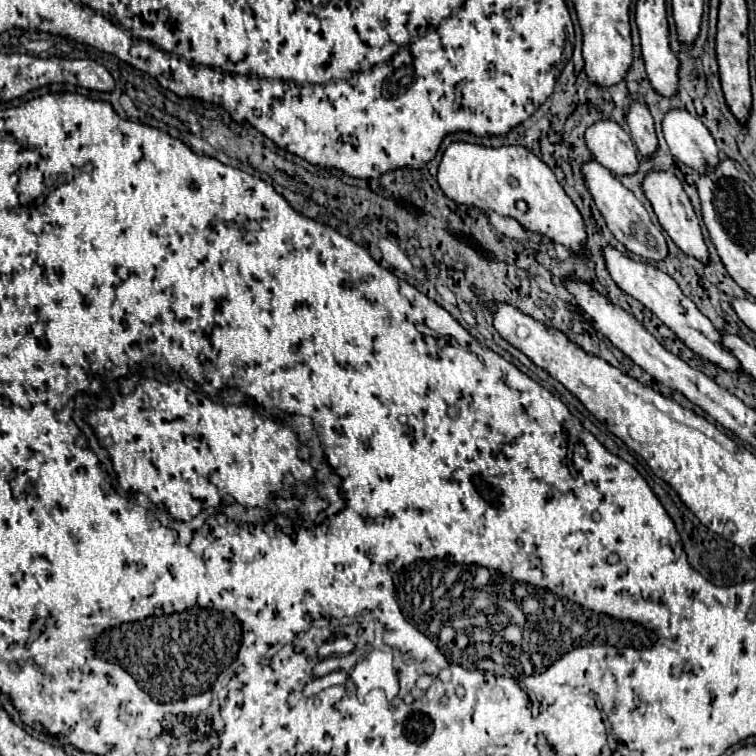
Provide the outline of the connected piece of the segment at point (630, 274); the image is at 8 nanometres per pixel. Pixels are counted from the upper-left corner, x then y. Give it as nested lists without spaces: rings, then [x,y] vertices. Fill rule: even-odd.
[[[604,246],[602,256],[606,262],[606,270],[610,272],[612,280],[618,284],[618,288],[622,288],[626,294],[636,298],[638,302],[642,302],[648,310],[652,310],[672,332],[676,332],[676,336],[690,350],[694,350],[700,358],[722,366],[724,370],[738,370],[740,368],[740,364],[736,364],[736,358],[720,344],[720,332],[716,330],[716,326],[696,308],[696,304],[692,304],[692,300],[688,300],[682,294],[682,290],[678,288],[674,278],[670,278],[666,272],[662,272],[650,264],[642,264],[642,262],[628,258],[620,250],[616,250],[614,246]]]

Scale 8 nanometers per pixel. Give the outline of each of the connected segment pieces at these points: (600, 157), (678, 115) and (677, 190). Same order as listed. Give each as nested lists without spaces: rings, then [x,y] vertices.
[[[600,120],[588,126],[586,146],[592,152],[592,158],[616,176],[634,174],[638,168],[636,146],[628,132],[624,132],[614,120]]]
[[[668,110],[662,120],[662,132],[672,156],[696,172],[708,172],[720,160],[708,128],[688,110]]]
[[[650,170],[650,172],[646,172],[646,176],[642,180],[642,190],[644,190],[644,196],[650,200],[650,204],[654,208],[654,214],[658,216],[660,226],[668,232],[672,242],[682,252],[698,258],[700,262],[708,262],[708,250],[706,250],[706,244],[704,244],[704,238],[702,238],[698,218],[694,214],[690,198],[686,196],[678,176],[672,170]]]

